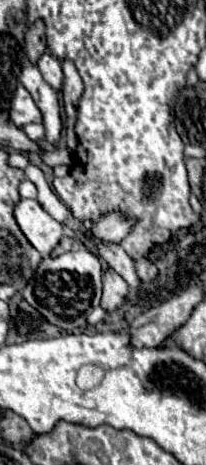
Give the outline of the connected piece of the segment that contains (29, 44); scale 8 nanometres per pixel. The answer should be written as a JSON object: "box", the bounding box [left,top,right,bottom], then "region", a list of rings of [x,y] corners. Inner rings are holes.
{"box":[25,21,47,65],"region":[[[37,21],[29,27],[27,35],[25,35],[25,55],[27,59],[37,65],[37,61],[41,59],[41,55],[47,51],[47,45],[45,45],[45,33],[43,33],[43,23]]]}

